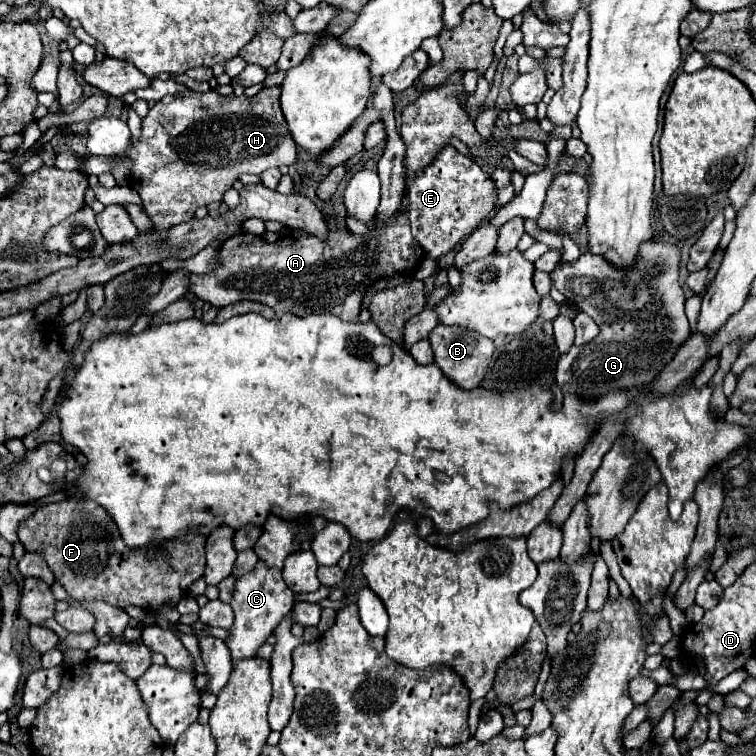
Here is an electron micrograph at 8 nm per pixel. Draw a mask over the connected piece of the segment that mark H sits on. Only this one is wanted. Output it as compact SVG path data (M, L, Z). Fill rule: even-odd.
M263 87L255 97L223 97L215 91L187 91L181 95L167 95L149 109L141 125L141 135L127 145L123 155L131 159L131 187L141 195L145 213L153 221L153 231L165 231L173 225L187 223L199 207L223 201L223 193L233 187L241 173L263 173L269 167L295 163L297 147L283 121L279 95L281 87Z

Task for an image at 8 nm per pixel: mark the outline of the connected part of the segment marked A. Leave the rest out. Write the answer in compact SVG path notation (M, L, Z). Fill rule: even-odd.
M401 209L391 223L375 219L369 225L371 233L363 237L341 231L333 219L329 219L327 225L331 227L331 235L325 241L301 231L289 231L273 245L265 243L261 235L241 231L221 243L221 265L215 271L207 275L189 275L187 293L217 309L251 299L269 305L277 317L285 313L299 317L333 313L341 321L355 321L365 291L379 277L413 269L425 259L425 251L415 243L407 215Z

